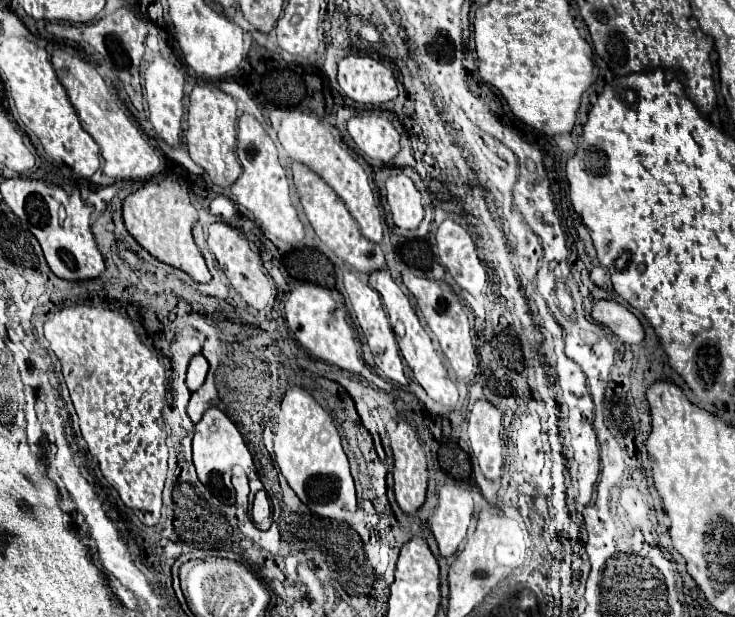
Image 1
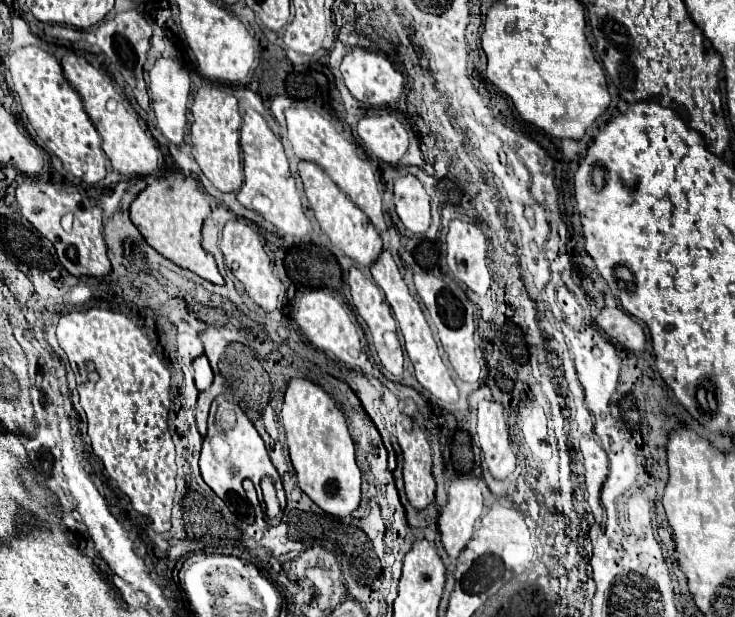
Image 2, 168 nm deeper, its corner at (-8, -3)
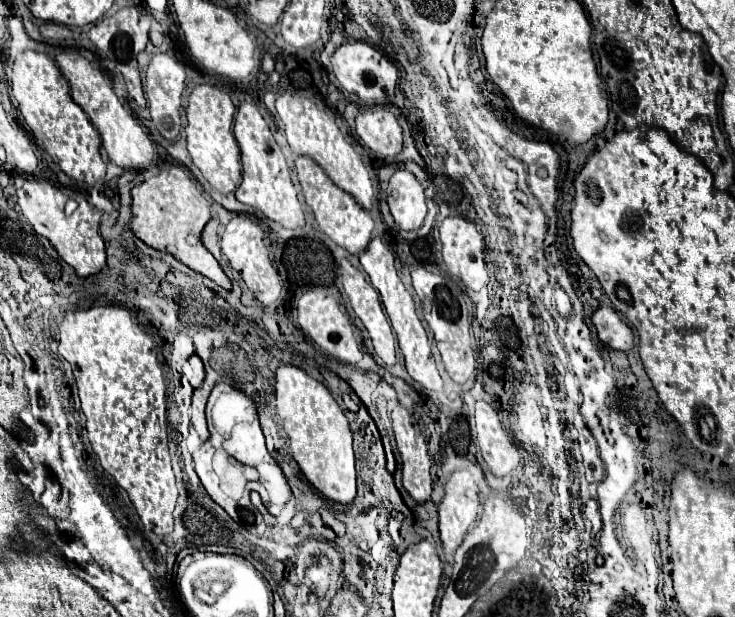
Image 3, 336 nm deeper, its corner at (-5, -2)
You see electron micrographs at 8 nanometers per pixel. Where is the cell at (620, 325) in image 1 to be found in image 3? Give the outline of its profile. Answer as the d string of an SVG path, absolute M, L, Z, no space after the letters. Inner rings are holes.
M603 304L595 310L595 314L591 316L591 322L597 330L597 338L605 344L611 346L615 350L629 350L633 346L633 332L631 328L619 318L619 314Z

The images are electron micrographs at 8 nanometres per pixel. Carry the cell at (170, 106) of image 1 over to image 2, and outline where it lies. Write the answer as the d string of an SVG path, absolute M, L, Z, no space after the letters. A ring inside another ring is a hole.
M158 59L150 69L150 99L156 113L158 129L166 139L180 145L186 129L186 113L188 113L188 95L190 95L190 77L186 69L174 59Z

